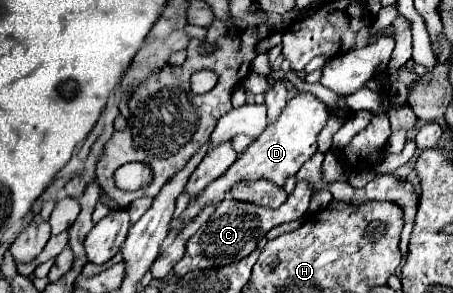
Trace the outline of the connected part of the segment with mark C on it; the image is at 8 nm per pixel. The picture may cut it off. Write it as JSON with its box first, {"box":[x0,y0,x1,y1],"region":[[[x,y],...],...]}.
{"box":[174,181,312,277],"region":[[[298,181],[296,187],[294,187],[294,191],[284,201],[284,205],[280,205],[278,209],[264,209],[262,205],[250,205],[248,201],[236,201],[232,197],[224,199],[216,207],[216,211],[212,213],[212,217],[206,223],[202,223],[200,229],[188,239],[188,243],[186,243],[186,255],[174,267],[174,273],[178,277],[182,277],[188,271],[208,269],[208,267],[224,267],[224,265],[242,261],[244,257],[248,257],[256,249],[258,241],[272,227],[276,227],[280,223],[290,223],[290,221],[302,219],[308,213],[310,195],[312,195],[312,187],[306,181]]]}

